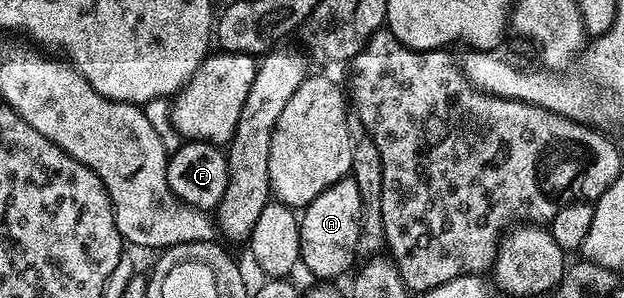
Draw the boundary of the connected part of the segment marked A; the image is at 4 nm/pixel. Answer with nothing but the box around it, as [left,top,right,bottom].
[298,174,361,282]

